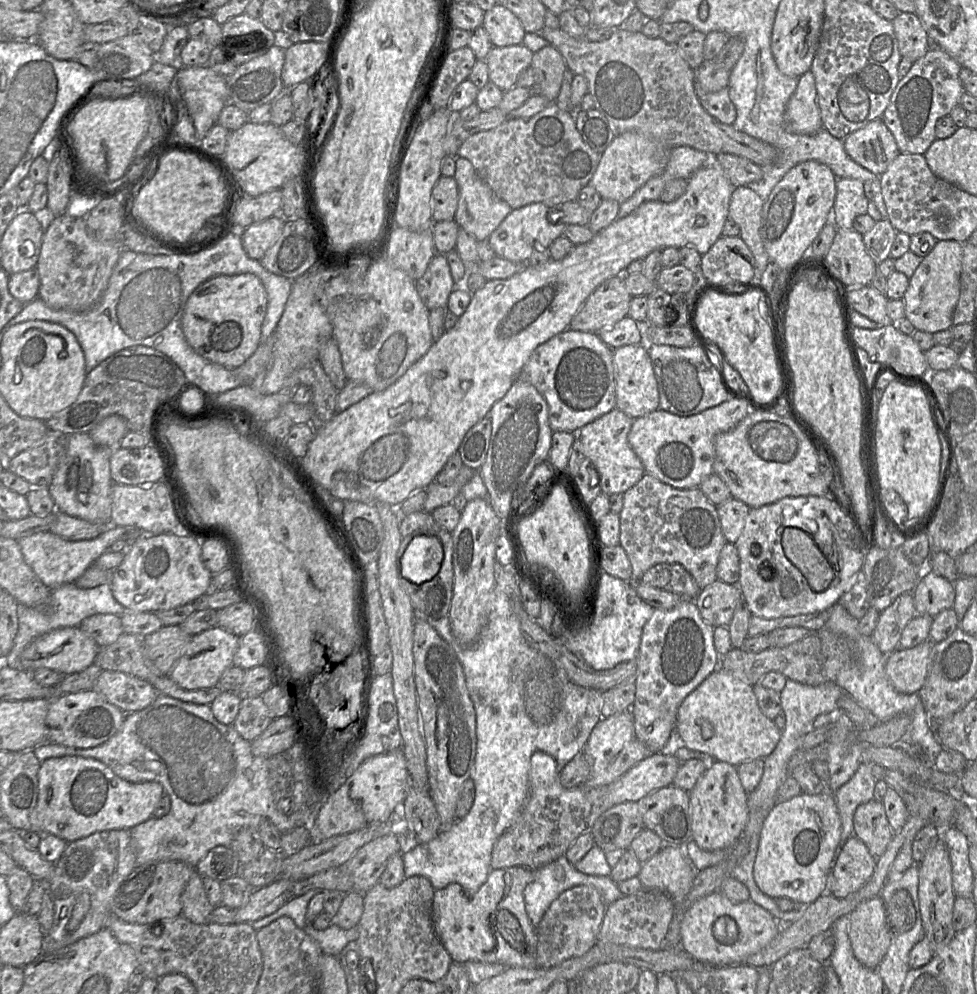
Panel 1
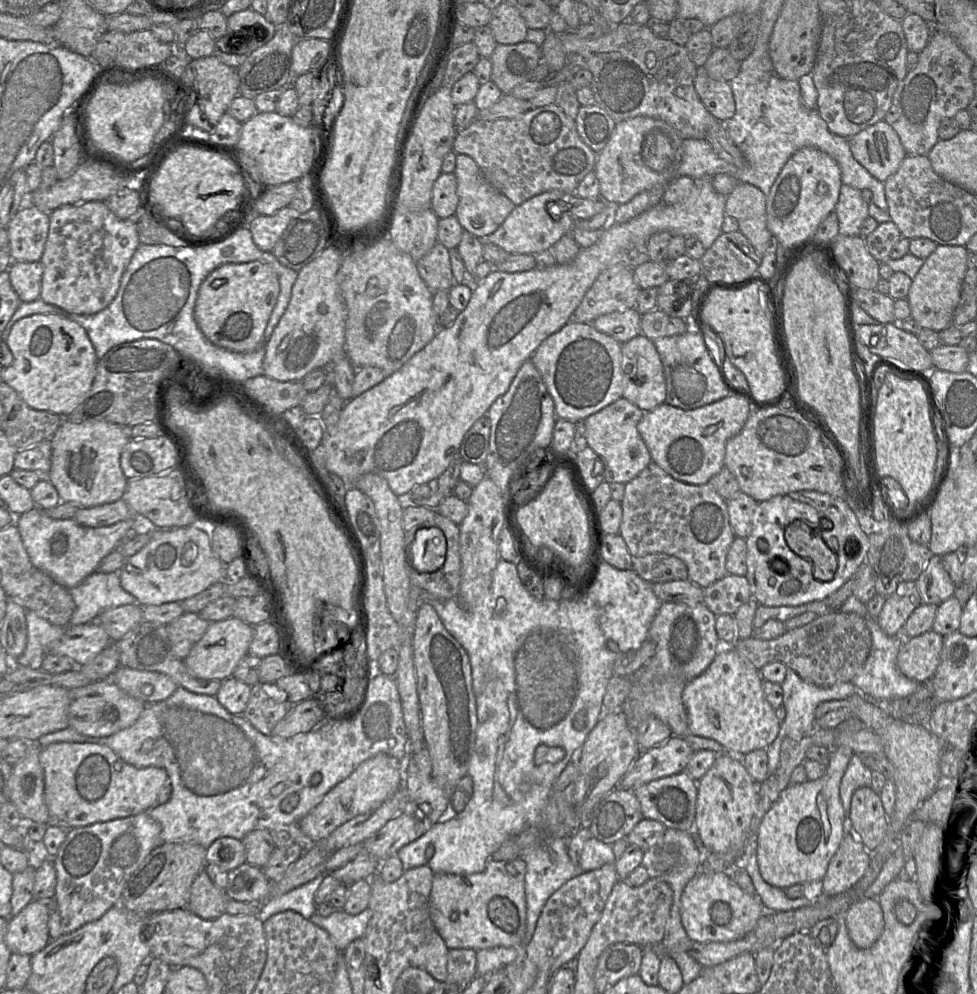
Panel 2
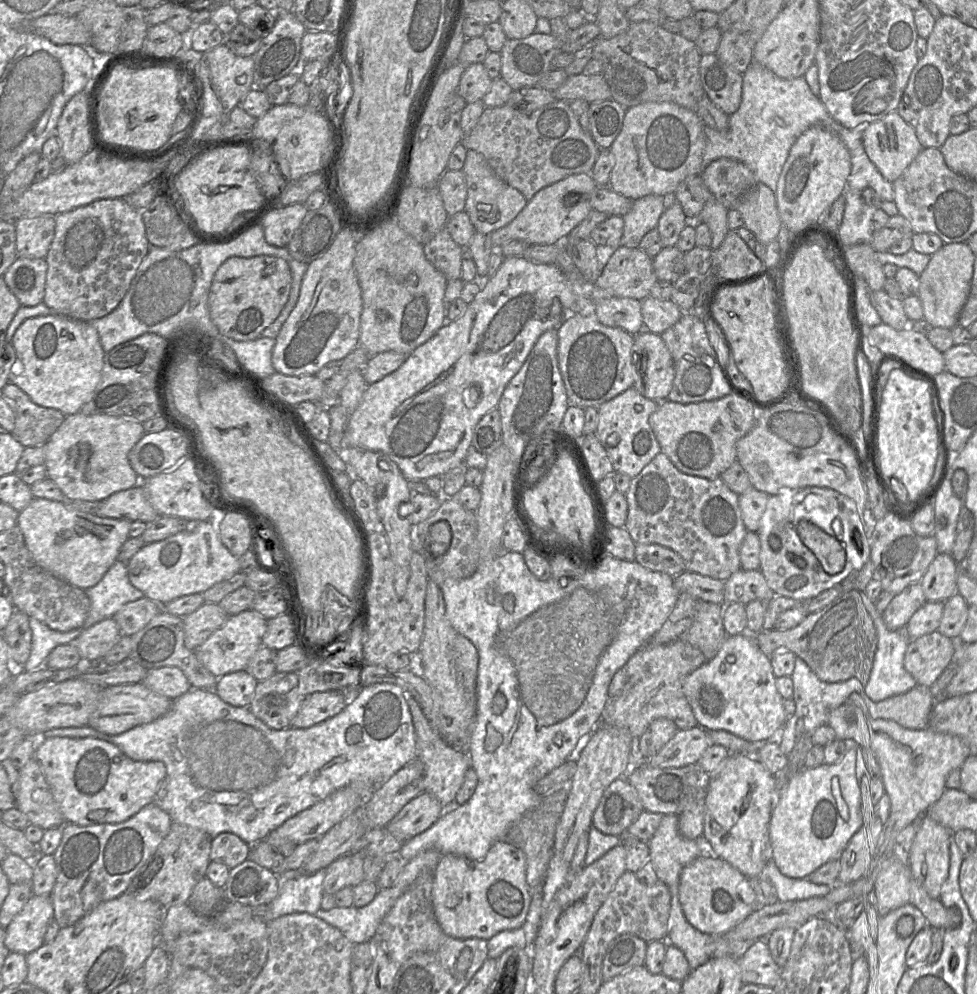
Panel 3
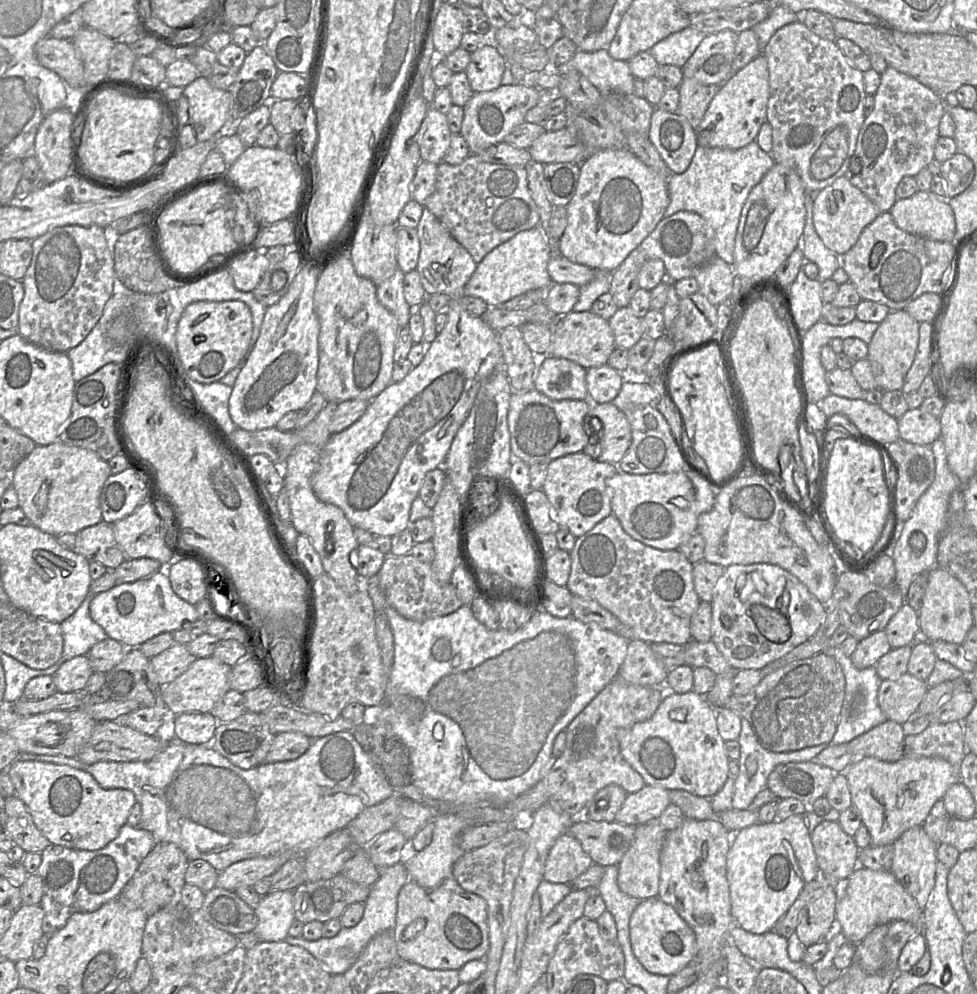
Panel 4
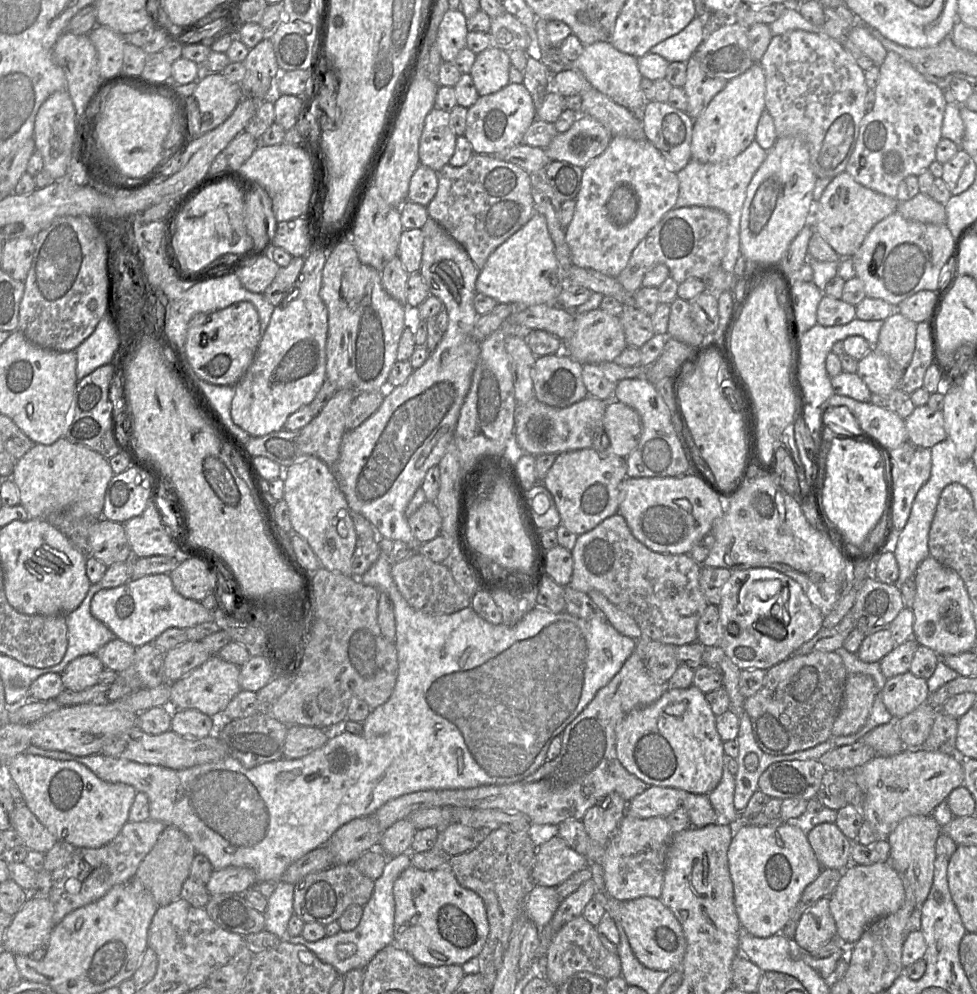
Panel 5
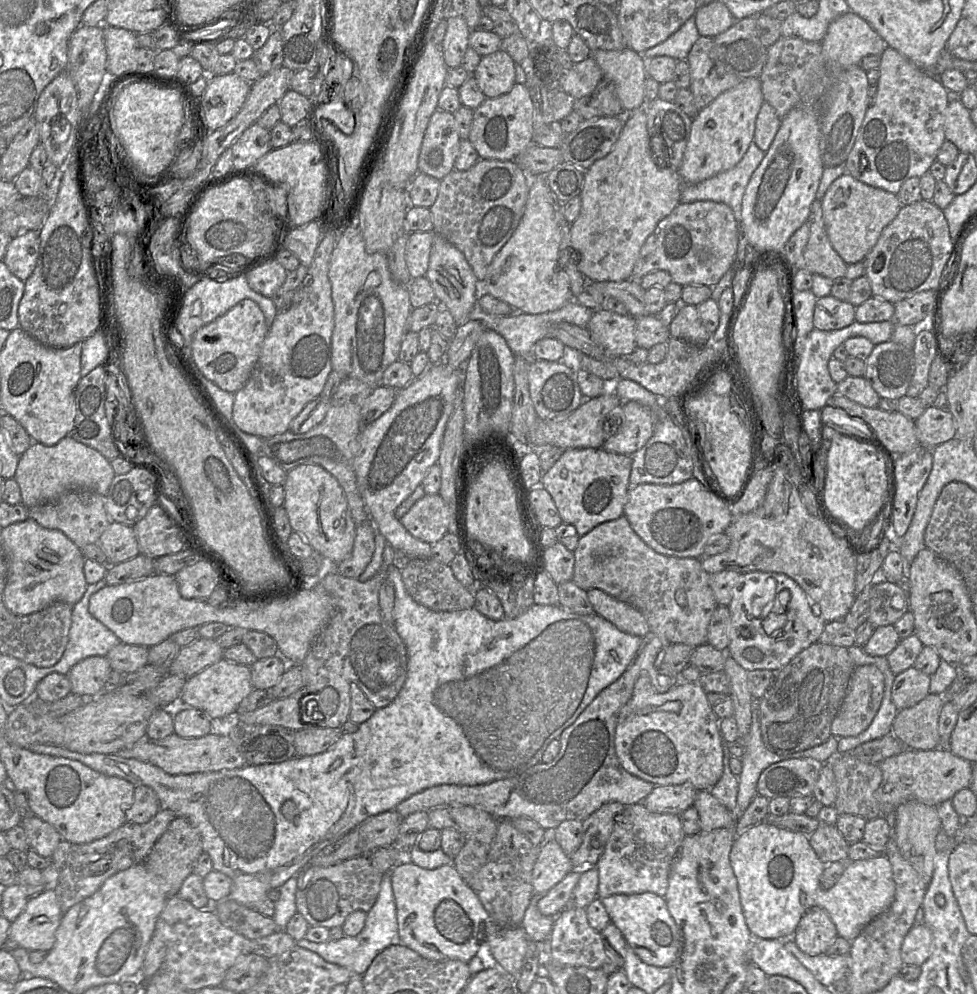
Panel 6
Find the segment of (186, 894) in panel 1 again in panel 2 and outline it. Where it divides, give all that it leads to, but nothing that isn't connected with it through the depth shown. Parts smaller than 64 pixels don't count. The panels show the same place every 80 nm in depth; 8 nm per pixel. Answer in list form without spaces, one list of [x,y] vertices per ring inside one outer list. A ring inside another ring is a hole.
[[[203,870],[192,883],[186,907],[202,919],[214,920],[226,913],[228,899],[226,890],[214,885]]]

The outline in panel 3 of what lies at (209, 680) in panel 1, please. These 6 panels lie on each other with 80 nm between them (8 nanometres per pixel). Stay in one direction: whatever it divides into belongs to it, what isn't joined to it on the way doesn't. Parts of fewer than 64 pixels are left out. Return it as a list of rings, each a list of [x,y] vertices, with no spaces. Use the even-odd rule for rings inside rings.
[[[247,609],[227,617],[226,621],[193,652],[203,667],[217,678],[245,671],[250,658],[262,645],[265,631],[266,620],[256,611]]]

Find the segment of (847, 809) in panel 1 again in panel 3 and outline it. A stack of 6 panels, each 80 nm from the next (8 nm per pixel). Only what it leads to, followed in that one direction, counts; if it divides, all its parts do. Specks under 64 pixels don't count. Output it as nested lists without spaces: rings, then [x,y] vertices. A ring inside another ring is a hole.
[[[852,748],[837,763],[822,764],[817,767],[807,769],[808,774],[815,780],[820,777],[829,777],[835,774],[838,777],[840,790],[848,810],[859,808],[860,793],[858,781],[864,774],[870,774],[862,755],[863,748]]]

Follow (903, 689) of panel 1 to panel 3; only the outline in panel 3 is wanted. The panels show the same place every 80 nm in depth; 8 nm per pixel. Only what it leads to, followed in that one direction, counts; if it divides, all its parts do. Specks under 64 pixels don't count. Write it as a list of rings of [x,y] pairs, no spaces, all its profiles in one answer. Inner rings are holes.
[[[935,630],[909,640],[904,655],[904,667],[922,686],[930,686],[952,660],[952,639]]]

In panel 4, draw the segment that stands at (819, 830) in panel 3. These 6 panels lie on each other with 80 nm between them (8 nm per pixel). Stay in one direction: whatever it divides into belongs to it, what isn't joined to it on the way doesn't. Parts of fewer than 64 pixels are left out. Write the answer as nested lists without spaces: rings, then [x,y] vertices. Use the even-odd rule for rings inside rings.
[[[812,761],[794,762],[778,765],[770,773],[766,788],[780,799],[795,798],[809,807],[817,798],[825,796],[833,778],[834,771]]]

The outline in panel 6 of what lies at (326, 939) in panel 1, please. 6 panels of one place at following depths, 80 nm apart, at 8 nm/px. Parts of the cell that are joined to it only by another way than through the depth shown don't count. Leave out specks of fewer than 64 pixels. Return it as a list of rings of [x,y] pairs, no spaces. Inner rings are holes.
[[[384,873],[380,884],[380,890],[373,907],[366,913],[366,921],[362,931],[354,936],[345,936],[339,940],[328,940],[324,943],[315,943],[307,939],[297,940],[299,947],[315,952],[325,961],[347,968],[356,975],[362,976],[373,959],[385,948],[400,944],[396,917],[395,898],[392,891],[389,873]]]

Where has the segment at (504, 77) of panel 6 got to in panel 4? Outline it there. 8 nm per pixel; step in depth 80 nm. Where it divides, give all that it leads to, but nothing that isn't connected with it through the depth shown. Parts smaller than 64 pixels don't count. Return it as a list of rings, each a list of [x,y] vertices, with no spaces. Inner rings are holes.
[[[485,41],[477,50],[471,53],[468,66],[465,69],[469,84],[474,91],[486,92],[501,85],[507,62],[497,49],[497,43]]]

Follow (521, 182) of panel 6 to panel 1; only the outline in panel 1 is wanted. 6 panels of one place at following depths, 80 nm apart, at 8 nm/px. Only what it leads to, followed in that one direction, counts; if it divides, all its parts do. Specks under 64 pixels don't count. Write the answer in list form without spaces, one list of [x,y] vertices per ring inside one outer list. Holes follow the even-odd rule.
[[[457,157],[454,179],[458,186],[458,205],[454,221],[477,241],[487,240],[513,209],[496,196],[466,158]]]

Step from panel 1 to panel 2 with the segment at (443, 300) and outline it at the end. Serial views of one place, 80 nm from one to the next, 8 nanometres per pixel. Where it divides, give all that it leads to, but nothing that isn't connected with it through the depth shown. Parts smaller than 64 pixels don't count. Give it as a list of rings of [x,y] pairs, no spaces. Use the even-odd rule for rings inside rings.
[[[436,242],[435,245],[417,261],[420,277],[428,288],[437,292],[449,291],[455,284],[451,270],[450,250]]]

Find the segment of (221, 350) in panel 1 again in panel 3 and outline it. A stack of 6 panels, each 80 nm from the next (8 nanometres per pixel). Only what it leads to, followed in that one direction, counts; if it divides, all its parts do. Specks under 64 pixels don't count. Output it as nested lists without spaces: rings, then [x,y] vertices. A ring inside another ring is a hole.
[[[259,255],[242,260],[230,257],[219,266],[210,285],[210,319],[223,338],[255,340],[279,315],[288,300],[291,286],[292,273],[284,257]]]

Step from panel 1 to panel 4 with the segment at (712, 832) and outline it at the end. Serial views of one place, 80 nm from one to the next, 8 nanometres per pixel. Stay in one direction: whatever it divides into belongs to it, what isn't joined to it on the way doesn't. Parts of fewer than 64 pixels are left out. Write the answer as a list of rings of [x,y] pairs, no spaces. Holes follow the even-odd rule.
[[[741,718],[741,731],[737,740],[740,745],[740,758],[737,760],[739,773],[735,778],[732,797],[732,808],[736,810],[751,809],[755,796],[766,788],[768,777],[775,767],[787,763],[811,761],[828,745],[820,744],[790,752],[772,752],[761,745],[754,729],[745,718]]]

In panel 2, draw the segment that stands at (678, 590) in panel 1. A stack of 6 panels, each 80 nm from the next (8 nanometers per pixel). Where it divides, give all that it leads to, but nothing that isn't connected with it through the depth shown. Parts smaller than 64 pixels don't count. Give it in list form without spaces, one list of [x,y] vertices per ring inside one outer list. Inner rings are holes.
[[[650,553],[633,557],[632,569],[642,579],[653,584],[688,579],[685,563],[678,557],[665,553]]]

